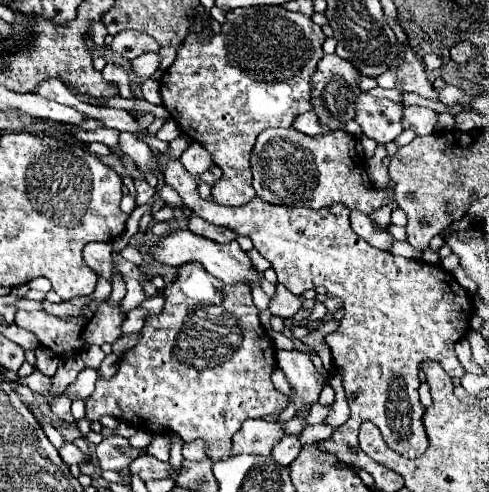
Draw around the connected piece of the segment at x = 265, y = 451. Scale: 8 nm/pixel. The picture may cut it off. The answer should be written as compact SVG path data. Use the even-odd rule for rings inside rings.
M248 420L238 434L232 436L232 456L238 454L260 454L268 456L272 446L284 436L282 424L266 420Z

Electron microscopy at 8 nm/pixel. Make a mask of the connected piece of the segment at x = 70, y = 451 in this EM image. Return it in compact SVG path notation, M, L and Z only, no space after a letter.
M64 444L64 448L60 448L60 456L64 458L64 462L68 464L68 466L72 466L72 464L82 464L84 460L86 460L86 454L78 448L78 446L74 446L74 444Z

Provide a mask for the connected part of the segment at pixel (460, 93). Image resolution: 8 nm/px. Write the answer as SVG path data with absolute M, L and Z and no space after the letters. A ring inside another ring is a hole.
M442 86L442 88L438 90L438 100L444 102L444 104L448 104L448 106L452 106L452 104L456 104L456 102L470 104L470 102L472 102L472 96L470 96L468 92L464 92L464 90L456 88L456 86Z

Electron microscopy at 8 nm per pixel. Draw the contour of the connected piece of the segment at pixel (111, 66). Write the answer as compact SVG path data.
M108 62L102 70L102 76L110 82L118 82L118 88L120 88L120 96L122 98L132 98L132 92L130 92L130 78L128 78L128 72L124 70L124 66L116 64L116 62Z

